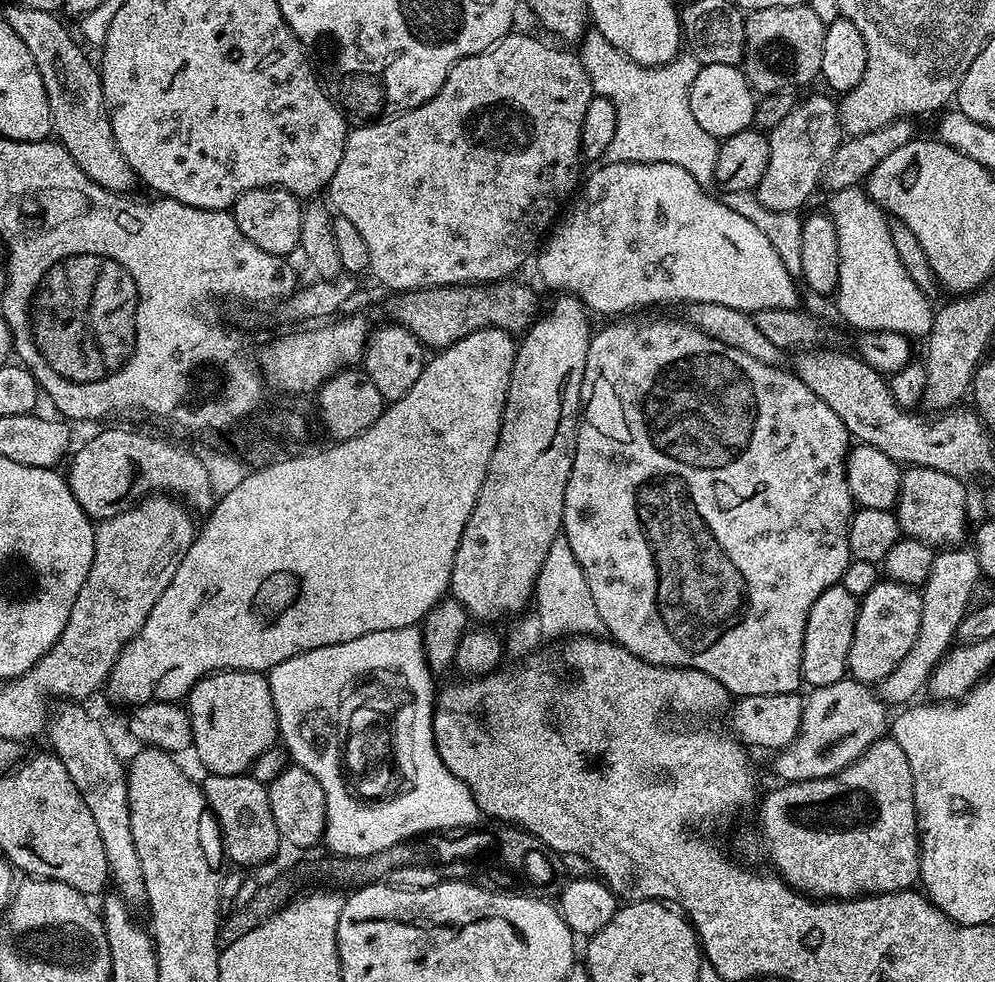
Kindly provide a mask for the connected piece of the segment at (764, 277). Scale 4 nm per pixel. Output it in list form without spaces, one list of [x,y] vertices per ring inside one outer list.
[[[604,162],[600,166],[601,168],[597,172],[589,174],[588,181],[586,181],[586,176],[582,184],[582,191],[575,197],[575,200],[577,199],[576,205],[572,209],[569,207],[563,213],[562,219],[551,229],[550,235],[543,241],[542,247],[539,249],[535,264],[537,263],[536,268],[540,271],[540,276],[544,279],[546,287],[557,288],[555,291],[560,294],[577,296],[585,308],[593,313],[601,312],[602,315],[608,316],[604,318],[616,318],[621,314],[631,313],[628,312],[631,308],[648,308],[651,304],[672,304],[675,300],[684,300],[683,302],[688,304],[718,302],[718,306],[730,306],[734,310],[742,310],[749,314],[771,308],[795,309],[800,304],[798,303],[800,296],[796,293],[797,277],[786,270],[782,258],[778,258],[778,250],[774,250],[774,246],[771,245],[770,238],[766,238],[766,234],[762,234],[762,230],[758,230],[758,226],[754,226],[754,222],[750,222],[750,218],[742,218],[742,214],[738,214],[738,210],[731,208],[727,202],[720,201],[719,204],[714,197],[707,196],[704,193],[707,192],[705,185],[699,184],[693,176],[686,174],[686,170],[682,170],[682,166],[674,166],[670,162],[654,162],[653,164],[635,164],[634,162],[609,164]]]

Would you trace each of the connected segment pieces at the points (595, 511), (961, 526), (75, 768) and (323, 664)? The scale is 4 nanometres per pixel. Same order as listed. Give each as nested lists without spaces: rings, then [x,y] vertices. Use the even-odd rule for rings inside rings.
[[[652,316],[652,317],[650,317],[650,318],[649,318],[649,320],[628,320],[628,319],[632,319],[632,318],[620,318],[620,319],[617,319],[617,320],[616,320],[616,321],[615,321],[615,322],[608,322],[608,323],[605,323],[605,324],[608,324],[608,325],[606,325],[606,326],[605,326],[605,328],[604,328],[604,329],[602,329],[602,330],[601,330],[601,332],[600,332],[600,329],[599,329],[599,331],[597,331],[597,332],[596,332],[596,333],[595,333],[595,335],[593,335],[593,337],[592,337],[592,341],[591,341],[591,342],[590,342],[590,346],[589,346],[589,347],[588,347],[588,353],[587,353],[587,354],[586,354],[586,370],[585,370],[585,371],[584,371],[584,381],[583,381],[583,382],[582,382],[582,390],[581,390],[581,392],[580,392],[580,399],[581,399],[581,401],[582,401],[582,415],[581,415],[581,416],[580,416],[580,417],[579,417],[579,420],[578,420],[578,427],[577,427],[577,430],[576,430],[576,453],[575,453],[575,454],[574,454],[574,462],[573,462],[573,463],[572,463],[572,469],[571,469],[571,470],[570,470],[570,478],[569,478],[569,479],[568,479],[568,481],[567,481],[567,482],[566,482],[566,498],[565,498],[565,499],[564,499],[564,522],[563,522],[563,525],[562,525],[562,534],[563,534],[563,535],[564,535],[564,537],[565,537],[565,538],[566,538],[566,542],[570,542],[570,550],[574,550],[574,558],[578,558],[578,566],[582,566],[582,574],[586,574],[586,586],[590,586],[590,594],[591,594],[591,596],[593,596],[593,597],[594,597],[594,606],[598,606],[598,615],[600,615],[600,616],[601,616],[601,617],[602,617],[602,622],[603,622],[603,623],[604,623],[604,630],[605,630],[605,633],[607,633],[607,635],[608,635],[608,636],[609,636],[609,637],[611,637],[611,639],[613,639],[613,640],[615,640],[615,641],[616,641],[616,643],[618,643],[618,644],[620,644],[620,645],[622,645],[622,646],[623,646],[623,648],[625,648],[625,649],[626,649],[626,650],[630,650],[630,654],[634,654],[634,655],[635,655],[635,656],[637,656],[637,657],[638,657],[638,658],[642,658],[642,659],[643,659],[643,660],[645,660],[645,661],[646,661],[646,662],[650,662],[650,663],[651,663],[651,664],[662,664],[662,665],[665,665],[665,666],[667,666],[667,667],[670,667],[670,668],[693,668],[693,669],[694,669],[694,670],[698,670],[698,671],[699,671],[699,672],[705,672],[705,673],[706,673],[706,674],[710,674],[710,678],[714,678],[714,679],[715,679],[715,680],[717,680],[717,681],[718,681],[718,682],[722,682],[722,686],[723,686],[723,687],[724,687],[724,689],[726,689],[726,690],[727,690],[727,691],[728,691],[728,693],[730,693],[730,694],[731,694],[731,695],[732,695],[732,696],[733,696],[733,697],[736,697],[736,698],[739,698],[739,697],[742,697],[742,696],[777,696],[777,695],[778,695],[778,694],[790,694],[790,693],[791,693],[791,692],[795,692],[795,691],[797,691],[797,689],[799,689],[799,688],[800,688],[800,687],[801,687],[801,684],[802,684],[802,677],[801,677],[801,674],[800,674],[800,671],[801,671],[801,670],[802,670],[802,642],[803,642],[803,641],[804,641],[804,635],[805,635],[805,634],[806,634],[806,618],[807,618],[807,617],[808,617],[808,615],[809,615],[809,614],[810,614],[810,606],[814,606],[814,602],[818,602],[818,598],[819,598],[819,597],[820,597],[820,595],[822,595],[822,590],[830,590],[830,586],[834,586],[834,585],[835,585],[835,584],[839,584],[839,583],[841,583],[841,581],[843,581],[843,579],[844,579],[844,572],[845,572],[845,571],[846,571],[846,569],[847,569],[847,568],[848,568],[848,565],[849,565],[849,563],[850,563],[850,561],[851,561],[851,560],[852,560],[852,551],[851,551],[851,550],[850,550],[850,546],[849,546],[849,545],[848,545],[848,527],[849,527],[849,526],[850,526],[850,522],[851,522],[851,521],[852,521],[852,514],[853,514],[853,511],[854,511],[854,501],[853,501],[853,498],[852,498],[852,495],[851,495],[851,494],[850,494],[850,486],[849,486],[849,485],[848,485],[848,483],[847,483],[847,482],[846,482],[846,462],[847,462],[847,461],[848,461],[848,454],[849,454],[849,451],[850,451],[850,437],[849,437],[849,435],[848,435],[848,431],[847,431],[847,430],[846,430],[846,426],[845,426],[845,425],[844,425],[844,423],[843,423],[843,422],[842,422],[842,418],[838,418],[838,414],[834,414],[834,410],[830,410],[830,406],[826,406],[826,402],[822,402],[822,398],[818,398],[818,394],[814,394],[814,390],[810,390],[810,386],[806,386],[806,382],[802,382],[802,381],[801,381],[801,380],[800,380],[800,379],[799,379],[799,378],[798,378],[798,377],[796,377],[796,373],[795,373],[795,371],[792,371],[792,370],[788,370],[788,372],[783,372],[783,370],[782,370],[782,369],[783,369],[783,367],[780,367],[780,366],[777,366],[777,365],[774,365],[774,364],[763,364],[763,363],[762,363],[762,362],[758,362],[758,361],[757,361],[757,360],[755,360],[755,359],[754,359],[754,358],[750,358],[750,354],[742,354],[742,350],[734,350],[734,349],[733,349],[733,348],[731,348],[731,347],[730,347],[730,346],[722,346],[722,342],[718,342],[718,341],[717,341],[717,340],[715,340],[715,339],[714,339],[714,338],[710,338],[710,337],[709,337],[709,336],[707,336],[707,335],[706,335],[706,334],[702,334],[702,330],[698,330],[698,329],[697,329],[697,328],[696,328],[696,327],[695,327],[695,326],[693,326],[693,325],[692,325],[692,324],[689,324],[689,323],[687,323],[687,322],[685,322],[685,321],[684,321],[684,320],[683,320],[683,319],[680,319],[680,320],[681,320],[681,321],[680,321],[680,320],[667,320],[667,318],[666,318],[666,317],[664,317],[664,316]]]
[[[905,467],[900,477],[900,493],[894,509],[901,533],[918,542],[926,542],[934,550],[963,545],[964,535],[970,532],[968,492],[964,488],[967,488],[965,481],[942,470]]]
[[[72,702],[60,713],[53,715],[46,725],[46,737],[52,745],[51,751],[66,766],[70,773],[70,779],[74,786],[78,786],[78,794],[82,794],[82,802],[90,810],[94,823],[98,825],[98,834],[102,834],[102,846],[106,850],[106,862],[111,881],[116,884],[115,891],[129,906],[143,905],[147,901],[146,882],[142,876],[142,862],[138,858],[138,850],[134,850],[134,834],[130,830],[130,810],[128,809],[128,773],[125,761],[116,757],[112,749],[112,740],[104,733],[104,728],[98,721],[92,720],[90,713],[84,709],[85,705],[80,702]]]
[[[413,626],[410,628],[399,628],[398,630],[378,630],[377,632],[371,632],[370,634],[362,634],[362,638],[350,638],[350,642],[338,642],[334,646],[322,646],[318,650],[306,650],[302,654],[298,654],[294,658],[286,658],[286,662],[278,662],[278,666],[274,666],[267,672],[268,685],[270,686],[270,694],[274,698],[274,708],[276,710],[276,721],[280,727],[278,733],[279,739],[282,741],[282,747],[288,751],[288,759],[295,767],[306,770],[310,774],[314,774],[314,778],[318,778],[318,786],[322,786],[322,790],[326,794],[326,818],[328,819],[328,825],[324,831],[324,839],[322,841],[323,847],[328,847],[333,857],[347,858],[350,860],[362,859],[364,857],[378,854],[380,851],[386,850],[388,847],[394,846],[396,843],[402,843],[404,841],[411,841],[413,838],[419,837],[421,834],[427,833],[443,833],[445,830],[468,830],[473,826],[479,825],[482,820],[482,813],[478,802],[474,802],[474,798],[470,794],[470,790],[466,786],[466,782],[462,782],[452,771],[448,769],[441,760],[436,761],[434,764],[428,764],[425,766],[425,773],[420,779],[420,787],[415,788],[413,793],[408,793],[403,800],[400,800],[397,804],[392,804],[390,800],[396,798],[394,794],[394,784],[398,782],[398,778],[402,778],[398,772],[400,768],[396,768],[398,764],[398,756],[396,756],[396,720],[398,720],[398,714],[412,702],[414,698],[414,716],[420,720],[420,730],[422,730],[422,736],[426,736],[426,740],[432,740],[432,711],[436,709],[436,694],[438,691],[438,684],[432,681],[434,676],[433,669],[428,666],[428,659],[424,653],[424,634],[419,627]],[[368,668],[396,668],[396,670],[402,670],[408,679],[410,680],[410,686],[414,690],[414,694],[408,692],[408,688],[404,686],[404,680],[398,680],[398,678],[390,678],[390,676],[358,676],[358,674],[368,674]],[[347,694],[348,698],[362,710],[370,710],[374,712],[380,720],[378,726],[370,726],[370,728],[378,728],[378,730],[386,730],[386,738],[388,738],[388,750],[386,754],[390,756],[390,762],[388,766],[384,766],[384,770],[356,770],[352,768],[350,764],[350,753],[346,749],[346,736],[350,734],[350,718],[356,714],[352,710],[348,710],[346,706],[342,706],[342,702],[338,702],[339,696]]]

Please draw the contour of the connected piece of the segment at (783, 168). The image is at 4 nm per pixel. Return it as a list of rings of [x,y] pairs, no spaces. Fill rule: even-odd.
[[[808,96],[801,104],[795,103],[790,114],[767,133],[770,163],[754,193],[762,206],[775,212],[799,213],[800,207],[815,194],[816,187],[821,187],[826,166],[840,149],[842,139],[838,104],[828,96]]]

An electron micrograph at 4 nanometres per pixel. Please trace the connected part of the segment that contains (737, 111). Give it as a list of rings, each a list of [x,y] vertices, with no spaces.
[[[735,64],[703,65],[698,70],[698,78],[694,78],[694,86],[690,86],[690,110],[698,126],[719,141],[749,131],[756,118],[757,103],[757,93]]]

